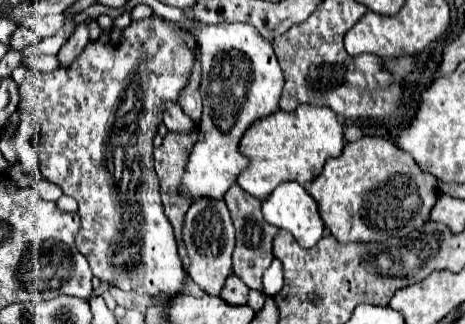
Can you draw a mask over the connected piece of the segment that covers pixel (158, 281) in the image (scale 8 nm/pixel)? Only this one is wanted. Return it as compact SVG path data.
M150 16L132 22L124 30L118 46L112 46L108 32L102 32L100 40L90 42L68 68L58 68L48 74L26 72L26 80L20 86L24 106L20 130L24 130L24 134L40 134L39 172L36 174L58 184L66 196L78 202L80 230L74 240L76 248L90 262L90 270L96 278L124 292L166 298L186 292L188 274L178 256L174 230L162 210L152 160L152 140L162 124L162 102L178 100L180 90L188 84L188 74L194 64L192 52L194 50L186 46L166 20Z

